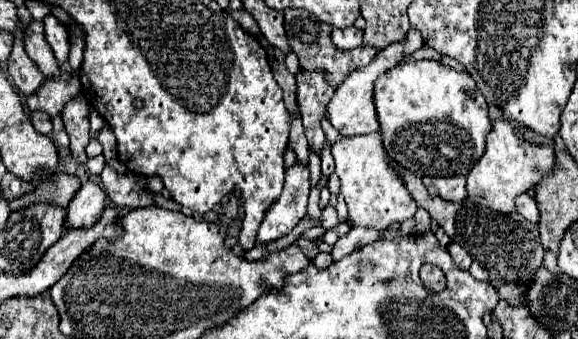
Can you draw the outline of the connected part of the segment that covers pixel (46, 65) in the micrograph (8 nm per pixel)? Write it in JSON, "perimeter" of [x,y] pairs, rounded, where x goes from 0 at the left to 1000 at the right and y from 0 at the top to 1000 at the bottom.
{"perimeter":[[[55,59],[48,83],[42,88],[42,142],[45,159],[66,189],[66,201],[80,224],[93,224],[100,212],[97,171],[90,165],[90,142],[76,118],[76,71],[66,59]]]}

